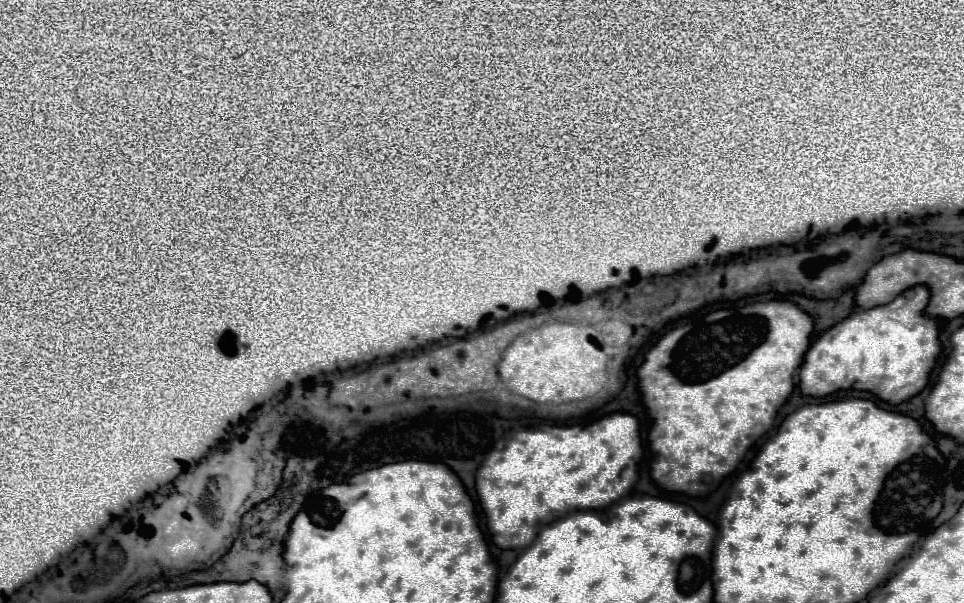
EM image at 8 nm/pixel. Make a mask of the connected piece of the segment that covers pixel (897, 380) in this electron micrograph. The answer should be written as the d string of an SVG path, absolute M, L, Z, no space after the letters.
M915 286L885 306L857 310L829 328L805 354L799 368L801 392L805 396L821 398L849 388L871 392L887 404L901 404L919 394L941 352L937 324L925 316L927 302L929 290L925 286Z

